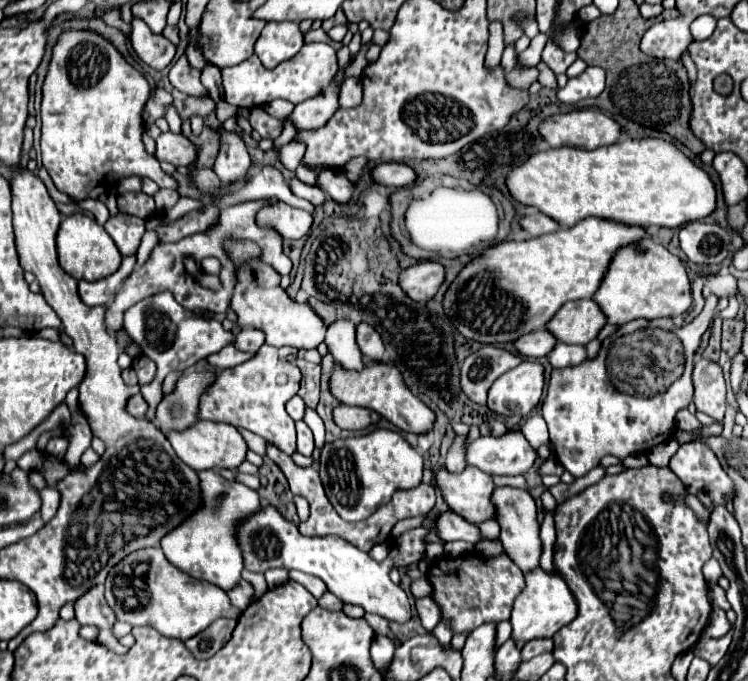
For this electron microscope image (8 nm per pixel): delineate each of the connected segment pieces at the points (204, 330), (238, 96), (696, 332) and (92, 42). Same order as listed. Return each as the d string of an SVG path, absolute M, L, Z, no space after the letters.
M161 292L157 296L151 296L151 300L141 300L133 308L125 312L125 332L141 346L143 354L149 356L157 364L157 376L151 384L141 386L141 394L149 404L149 410L145 418L149 422L155 422L155 410L161 402L161 380L169 372L181 372L189 366L193 366L199 360L205 360L207 356L223 350L229 344L235 344L235 334L223 330L219 320L189 314L183 306L175 302L175 298L169 292Z
M323 42L305 44L297 56L293 56L287 62L281 62L273 70L265 68L261 64L261 60L253 54L249 60L221 70L225 102L229 102L237 108L249 108L249 110L257 108L261 104L267 104L275 98L283 98L293 104L299 104L303 100L309 100L309 98L317 96L319 92L323 92L323 88L333 80L337 70L339 70L337 54L329 44L323 44Z
M710 295L706 298L704 308L697 318L693 318L689 324L673 326L673 332L677 332L677 336L681 336L681 340L685 340L685 354L689 356L689 364L685 364L685 376L681 376L681 380L677 380L665 394L653 396L653 400L637 400L633 396L621 396L621 392L617 392L613 388L613 384L609 384L609 378L605 376L605 360L603 358L585 360L573 368L561 368L561 370L551 372L549 390L547 390L547 398L543 400L541 414L549 426L549 438L555 448L555 458L565 470L569 470L575 478L581 478L589 470L599 466L601 458L607 454L617 456L617 458L627 458L631 454L647 454L653 450L653 446L663 444L665 440L671 438L671 434L675 432L677 412L683 408L689 408L689 404L693 402L693 382L691 382L693 358L701 346L701 338L709 326L711 316L716 312L718 300L716 295Z
M71 28L71 30L63 30L59 40L55 42L53 46L53 54L51 54L51 62L49 62L49 70L47 70L47 76L43 80L43 100L41 100L41 122L43 122L43 128L41 128L41 162L43 162L43 168L49 172L55 188L59 192L65 192L69 194L73 200L85 200L85 198L97 198L99 194L103 192L109 192L115 182L119 182L121 178L127 178L127 176L149 176L159 188L177 188L175 180L171 176L167 176L161 168L159 168L159 162L149 156L145 152L145 146L141 142L141 132L135 132L135 118L141 118L141 112L143 112L143 106L147 102L151 94L151 86L149 82L145 80L143 74L139 74L131 64L127 64L127 60L123 58L123 54L107 40L103 38L99 32L95 30L83 30L83 28Z

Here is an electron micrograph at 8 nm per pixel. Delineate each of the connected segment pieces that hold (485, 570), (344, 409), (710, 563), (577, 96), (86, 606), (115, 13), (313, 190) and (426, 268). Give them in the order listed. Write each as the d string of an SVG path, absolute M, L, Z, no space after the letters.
M477 552L459 558L443 556L431 562L427 578L433 588L431 598L441 610L441 622L449 622L453 634L469 634L483 623L509 620L515 596L525 588L523 572L505 554L493 558L485 558Z
M339 404L333 410L333 420L335 420L335 424L339 428L345 428L345 430L363 430L363 428L375 424L379 420L379 416L377 416L377 412L373 412L369 408Z
M715 558L707 560L707 564L703 566L702 572L705 580L707 580L707 584L717 584L717 580L719 580L721 574L723 574L721 568L719 568L719 562L717 562Z
M588 66L581 76L571 78L567 86L557 92L557 98L563 104L577 104L579 100L595 98L605 89L605 80L606 73L602 68Z
M97 584L89 592L85 592L81 598L75 600L75 618L81 624L95 624L99 626L99 644L105 644L109 650L123 654L127 648L123 648L111 634L111 626L115 622L115 616L111 608L105 604L103 598L103 586Z
M111 10L111 12L107 12L107 14L105 14L105 22L111 24L111 26L115 26L117 30L121 30L127 38L131 36L131 26L121 18L121 10Z
M293 178L293 180L291 180L291 190L293 190L295 194L299 194L301 198L309 200L311 204L321 204L321 202L325 202L325 198L327 198L327 194L325 194L319 186L309 186L309 184L301 182L299 178Z
M419 262L399 272L401 290L415 302L427 302L435 296L445 278L443 266L437 262Z

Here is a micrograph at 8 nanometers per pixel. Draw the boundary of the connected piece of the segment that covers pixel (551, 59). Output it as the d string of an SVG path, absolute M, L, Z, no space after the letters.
M551 40L547 42L543 50L543 62L555 72L555 74L565 74L565 70L577 60L577 54L565 54L559 46L555 46Z

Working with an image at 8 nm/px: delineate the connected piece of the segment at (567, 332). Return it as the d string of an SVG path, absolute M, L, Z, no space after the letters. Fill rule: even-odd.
M577 300L563 304L559 312L549 320L547 330L557 336L557 342L565 344L587 344L597 336L605 316L593 300Z

